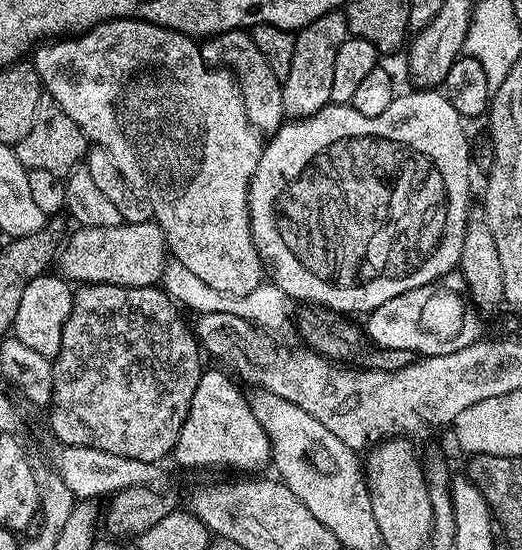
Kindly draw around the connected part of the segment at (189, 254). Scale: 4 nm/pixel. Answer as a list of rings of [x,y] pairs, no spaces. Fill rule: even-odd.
[[[134,17],[103,21],[98,25],[92,25],[83,33],[38,44],[32,50],[31,64],[39,75],[42,90],[78,125],[81,129],[81,136],[86,142],[107,151],[107,155],[111,155],[115,167],[121,172],[129,188],[145,198],[145,202],[149,204],[152,220],[161,226],[172,260],[183,263],[183,267],[199,275],[199,279],[203,279],[207,287],[213,287],[216,291],[228,294],[232,298],[245,296],[262,285],[263,266],[259,259],[259,251],[253,242],[249,218],[249,180],[259,167],[263,137],[247,119],[247,111],[243,107],[243,95],[237,86],[237,78],[228,69],[206,65],[200,44],[194,38],[183,35],[179,31],[171,31],[167,27],[159,27],[150,21],[137,21]]]

